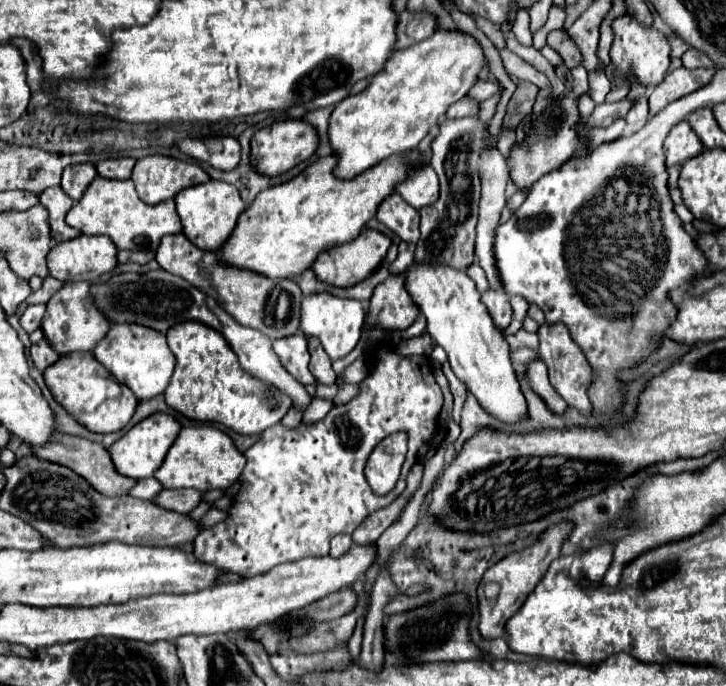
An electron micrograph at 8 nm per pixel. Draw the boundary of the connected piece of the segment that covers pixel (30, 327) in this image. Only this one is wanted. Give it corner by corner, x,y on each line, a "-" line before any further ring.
32,305
32,307
28,307
28,309
24,311
24,315
20,317
20,325
24,327
26,333
32,333
32,331
40,329
44,311
46,311
46,305

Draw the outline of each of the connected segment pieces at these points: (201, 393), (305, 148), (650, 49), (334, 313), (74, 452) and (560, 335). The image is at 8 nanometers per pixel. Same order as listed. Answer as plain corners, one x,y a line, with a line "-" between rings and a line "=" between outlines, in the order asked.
186,321
168,329
166,337
170,351
176,357
176,369
164,391
164,399
174,411
192,421
222,423
240,435
262,435
262,431
280,423
288,413
290,399
270,387
270,383
262,383
262,379
254,379
246,373
226,339
212,327
198,321
=
288,119
272,123
270,127
264,127
254,133
250,143
250,163
254,163
254,171
266,177
278,177
298,163
310,159
318,147
318,133
314,127
304,119
=
624,15
612,23
614,29
614,45
610,51
612,63
616,65
616,73
624,73
628,79
634,73
638,81
646,87
656,87
662,83
668,65
670,65
670,43
664,33
660,33
654,27
642,27
638,21
634,21
634,15
=
318,293
318,295
308,295
302,299
302,319
300,319
300,329
306,335
314,335
320,339
324,351
332,357
332,361
346,357
360,341
364,325
364,307
360,301
354,299
340,299
328,293
=
58,433
58,435
54,435
54,439
50,439
50,443
46,443
46,447
32,447
32,455
38,455
40,459
50,459
52,463
62,463
64,467
70,467
72,471
82,475
102,495
110,495
110,497
126,495
126,491
130,487
134,487
134,483
136,483
134,479
128,479
128,477
122,477
120,473
116,473
108,451
100,443
88,441
88,439
=
542,323
538,327
538,339
540,339
540,359
548,365
550,369
550,381
556,387
556,391
564,397
564,401
570,407
580,409
584,415
588,415
592,411
592,403
588,399
588,387
590,387
590,379
592,379
592,367
586,361
586,357
582,355
582,349
570,339
570,333
566,329
564,323

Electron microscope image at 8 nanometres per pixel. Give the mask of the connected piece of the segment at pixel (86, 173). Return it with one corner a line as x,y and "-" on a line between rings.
82,163
82,165
70,165
64,169
62,173
62,189
74,199
78,201
86,187
92,183
92,179
96,177
96,167
92,163

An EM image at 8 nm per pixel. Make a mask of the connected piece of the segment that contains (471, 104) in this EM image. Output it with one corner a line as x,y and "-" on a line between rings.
460,99
458,103
454,103
448,111
446,111
446,117
448,119
458,119
458,117
468,117
468,115
476,115
478,113
478,101
474,99

